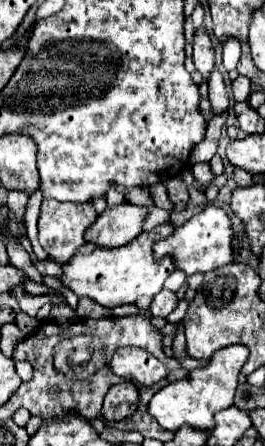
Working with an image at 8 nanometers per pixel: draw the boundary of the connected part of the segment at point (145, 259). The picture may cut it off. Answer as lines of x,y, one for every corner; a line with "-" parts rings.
162,224
152,228
148,234
138,234
130,244
120,248
96,248
90,254
76,254
68,264
62,266
60,282
72,290
76,296
88,296
106,308
116,308
122,304
134,304
140,296
156,296
164,280
174,272
172,260
164,258
156,262
152,256
152,244
166,238
172,232
172,224

